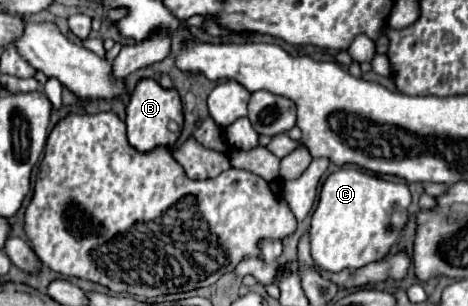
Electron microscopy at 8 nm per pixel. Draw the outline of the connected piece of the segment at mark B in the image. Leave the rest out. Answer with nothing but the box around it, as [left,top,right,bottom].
[126,79,184,153]

